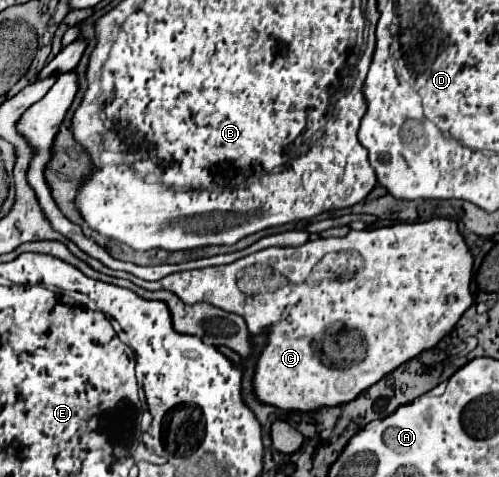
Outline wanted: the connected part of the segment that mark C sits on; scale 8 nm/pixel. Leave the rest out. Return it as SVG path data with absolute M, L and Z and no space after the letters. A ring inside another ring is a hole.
M430 219L422 223L398 223L390 227L350 231L348 237L316 239L300 247L268 247L228 265L180 271L154 283L136 277L128 279L150 291L170 289L182 299L194 297L194 303L210 303L224 311L232 311L244 318L252 336L261 334L261 329L268 333L268 343L258 359L254 375L254 391L258 399L276 405L282 411L316 411L322 405L334 407L356 399L398 365L416 357L424 349L434 347L446 333L450 333L462 313L472 305L472 263L472 253L468 251L456 221ZM330 255L336 255L338 259L334 257L328 265L320 265L324 263L324 257ZM345 328L355 329L364 337L366 357L362 361L353 363L348 362L348 358L327 355L330 349L348 347Z

